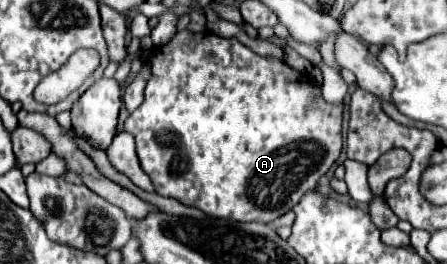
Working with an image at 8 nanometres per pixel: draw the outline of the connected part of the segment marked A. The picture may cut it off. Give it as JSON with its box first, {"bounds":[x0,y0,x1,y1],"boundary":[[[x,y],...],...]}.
{"bounds":[124,31,342,223],"boundary":[[[178,31],[166,45],[154,51],[152,55],[152,77],[146,85],[146,97],[144,103],[130,113],[130,117],[124,121],[124,129],[136,137],[136,153],[140,159],[142,169],[148,177],[152,177],[152,185],[158,195],[172,197],[182,201],[184,205],[196,207],[212,217],[224,217],[234,221],[260,221],[270,223],[278,219],[280,215],[288,213],[304,193],[316,189],[320,177],[336,163],[336,159],[342,153],[342,103],[328,103],[324,101],[318,87],[314,87],[312,79],[306,73],[300,73],[292,67],[288,67],[284,61],[274,57],[262,57],[254,53],[250,47],[242,45],[236,39],[218,37],[212,33],[196,35],[192,39],[192,33]]]}

